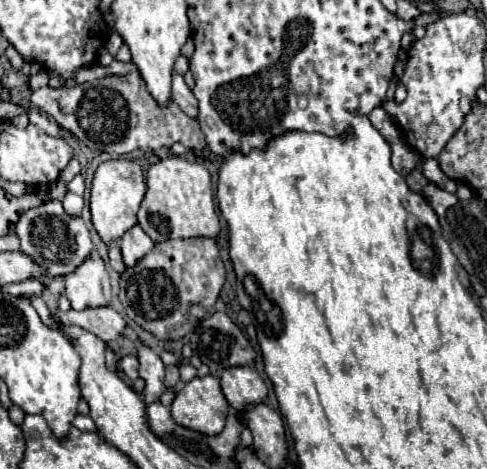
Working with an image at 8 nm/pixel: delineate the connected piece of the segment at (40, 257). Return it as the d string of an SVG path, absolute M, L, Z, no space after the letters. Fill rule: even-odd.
M55 199L45 201L43 205L29 209L25 215L21 215L15 231L21 239L23 251L27 255L35 257L37 263L45 265L45 269L49 269L49 279L53 279L57 275L71 273L93 251L93 243L91 243L91 237L89 237L89 231L85 227L83 219L81 217L69 217L63 211L61 201L55 201Z

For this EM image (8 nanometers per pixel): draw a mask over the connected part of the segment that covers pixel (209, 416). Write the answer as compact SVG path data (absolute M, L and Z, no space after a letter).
M215 375L195 377L183 385L171 405L171 415L179 425L197 429L205 435L217 435L225 427L229 403Z

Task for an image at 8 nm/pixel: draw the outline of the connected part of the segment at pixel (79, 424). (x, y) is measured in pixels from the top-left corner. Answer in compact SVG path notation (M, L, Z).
M77 414L72 424L81 431L98 432L94 421L89 415Z

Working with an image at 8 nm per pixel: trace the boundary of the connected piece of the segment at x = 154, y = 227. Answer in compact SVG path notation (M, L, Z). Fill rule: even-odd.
M167 157L147 171L147 193L137 213L139 225L153 241L177 239L177 237L209 237L217 239L221 233L219 215L213 201L211 173L195 161L181 157Z

